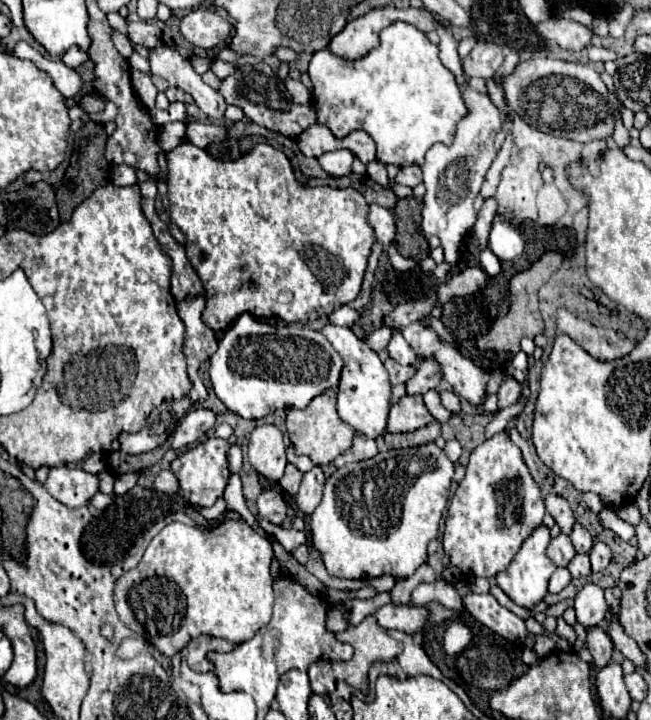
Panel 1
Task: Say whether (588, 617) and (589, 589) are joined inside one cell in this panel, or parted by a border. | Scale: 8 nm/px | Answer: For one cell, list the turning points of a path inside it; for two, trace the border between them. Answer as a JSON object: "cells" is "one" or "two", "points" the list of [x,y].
{"cells":"one","points":[[589,604]]}

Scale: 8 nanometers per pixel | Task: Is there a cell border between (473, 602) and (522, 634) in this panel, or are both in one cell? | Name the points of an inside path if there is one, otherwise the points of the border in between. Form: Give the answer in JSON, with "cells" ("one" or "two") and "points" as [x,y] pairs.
{"cells":"one","points":[[479,614],[500,627]]}

